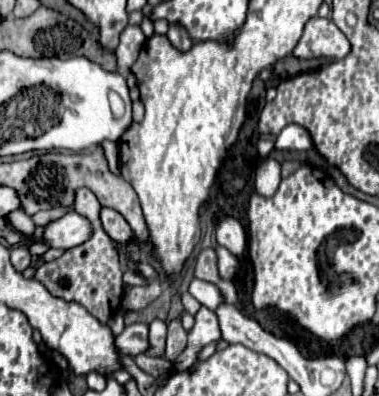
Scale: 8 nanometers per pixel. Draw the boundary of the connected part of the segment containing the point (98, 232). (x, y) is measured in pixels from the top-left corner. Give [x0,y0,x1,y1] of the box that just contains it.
[35,188,123,322]

